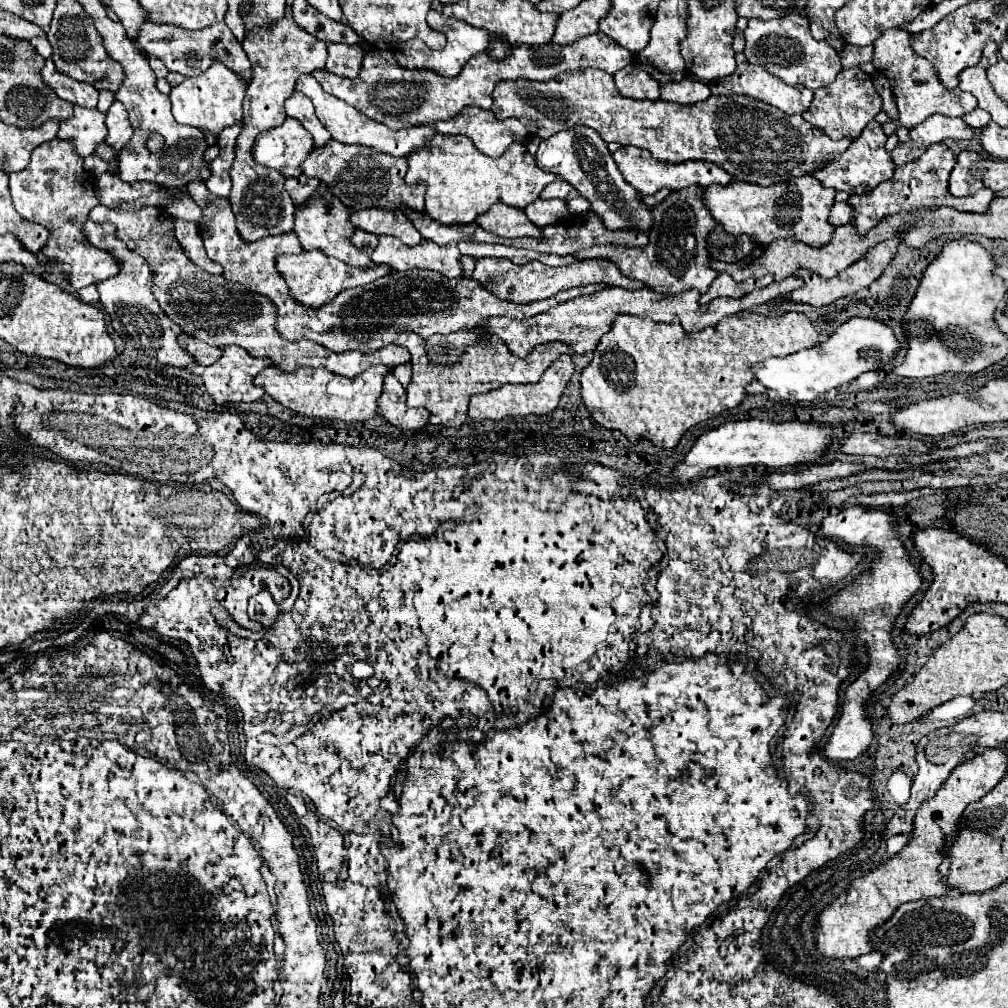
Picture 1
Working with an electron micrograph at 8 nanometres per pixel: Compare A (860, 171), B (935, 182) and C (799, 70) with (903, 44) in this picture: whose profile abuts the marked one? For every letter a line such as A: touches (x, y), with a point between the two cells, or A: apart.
A: touches (883, 131)
B: apart
C: apart

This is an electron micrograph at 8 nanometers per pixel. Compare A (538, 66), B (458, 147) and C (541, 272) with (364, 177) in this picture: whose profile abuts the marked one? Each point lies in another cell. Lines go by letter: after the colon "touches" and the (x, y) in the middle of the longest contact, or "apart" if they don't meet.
A: apart
B: touches (415, 183)
C: apart

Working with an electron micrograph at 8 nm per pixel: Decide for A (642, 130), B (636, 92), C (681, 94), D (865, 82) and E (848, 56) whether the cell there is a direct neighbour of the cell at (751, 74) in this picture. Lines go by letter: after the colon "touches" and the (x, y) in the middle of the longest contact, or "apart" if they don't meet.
A: touches (759, 102)
B: apart
C: touches (709, 88)
D: touches (810, 103)
E: apart

